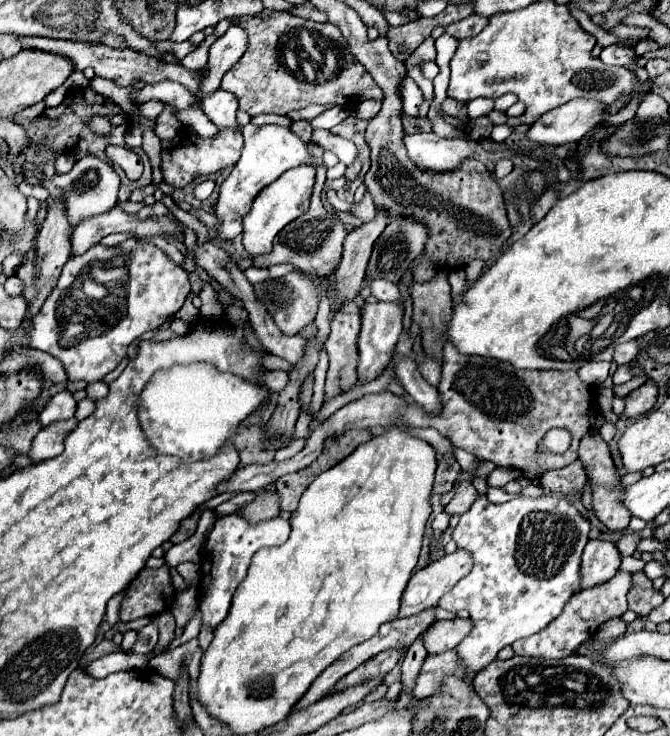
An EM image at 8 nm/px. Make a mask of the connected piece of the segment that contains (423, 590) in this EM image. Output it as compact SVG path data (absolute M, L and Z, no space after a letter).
M456 550L454 554L446 554L444 558L414 572L402 594L400 618L408 618L436 606L438 600L470 572L470 568L472 556L464 550Z

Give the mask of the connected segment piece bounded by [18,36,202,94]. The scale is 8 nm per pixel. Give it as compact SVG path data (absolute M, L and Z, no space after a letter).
M22 36L18 38L22 48L32 48L32 50L44 50L44 52L52 52L58 56L64 56L71 60L75 70L83 71L87 67L94 68L96 76L114 80L120 86L134 86L136 82L146 82L146 84L156 84L160 80L174 80L184 84L188 90L192 90L194 94L198 94L200 88L200 80L202 80L202 72L190 72L186 70L182 64L168 64L168 62L160 62L154 60L146 54L140 52L132 52L132 50L116 50L104 44L84 44L84 42L72 42L72 40L52 40L52 38L38 38L38 36Z

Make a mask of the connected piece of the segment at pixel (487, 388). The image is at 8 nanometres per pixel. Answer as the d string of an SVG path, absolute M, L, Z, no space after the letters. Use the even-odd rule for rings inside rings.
M444 344L444 364L442 380L438 384L442 410L438 414L426 414L416 402L398 398L392 392L368 394L342 406L326 422L322 422L310 438L302 452L286 462L268 462L264 466L250 464L238 468L228 480L216 486L216 492L258 492L276 478L306 468L322 452L322 442L330 434L342 434L350 428L388 428L392 424L416 426L416 428L436 428L440 434L450 438L458 448L472 452L476 458L490 460L496 466L510 466L520 472L532 472L540 476L546 470L556 470L572 464L578 458L578 442L584 432L590 430L588 410L594 404L592 388L584 384L574 370L516 370L508 362L492 358L462 356L452 344ZM550 428L566 428L572 436L570 448L564 454L538 452L538 444Z

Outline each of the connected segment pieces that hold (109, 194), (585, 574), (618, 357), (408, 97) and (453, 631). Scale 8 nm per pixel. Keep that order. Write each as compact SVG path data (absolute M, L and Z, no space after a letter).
M86 156L86 158L78 160L68 174L55 174L52 177L45 176L41 180L41 184L48 190L54 200L60 200L64 204L68 222L72 226L78 226L80 220L104 214L112 206L116 206L120 178L118 178L118 174L114 172L114 168L108 162L104 162L104 160L96 158L96 156Z
M588 540L582 552L582 580L584 588L592 588L608 582L620 566L620 552L608 540Z
M630 340L630 342L624 342L620 346L616 346L614 350L614 364L628 364L630 360L634 360L638 356L640 348L638 348L638 342L636 340Z
M404 78L402 86L400 86L400 96L402 96L402 102L404 102L404 114L408 116L416 116L418 114L418 106L422 104L422 92L420 88L416 88L414 80L412 78Z
M436 620L420 636L428 654L442 654L456 648L472 630L472 620Z

